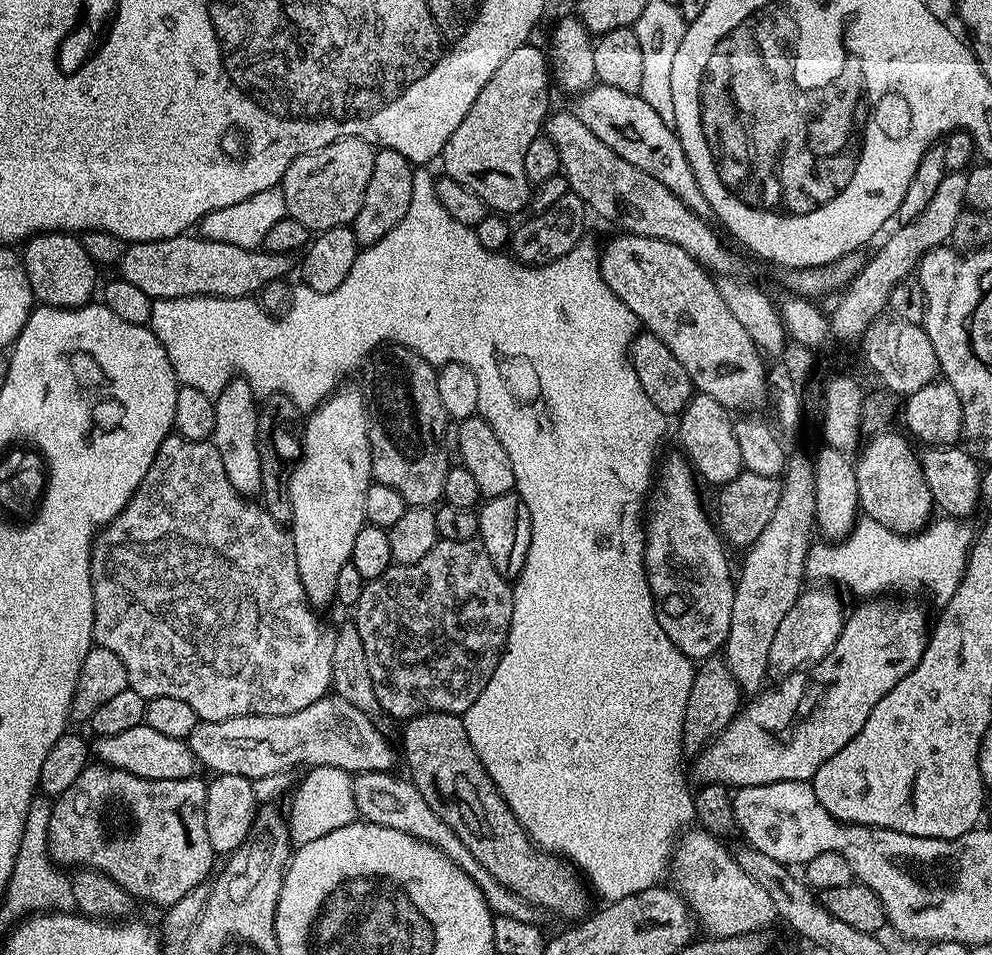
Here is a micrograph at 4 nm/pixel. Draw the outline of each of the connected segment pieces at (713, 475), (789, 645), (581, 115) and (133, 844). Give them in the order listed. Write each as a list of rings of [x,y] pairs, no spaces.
[[[703,394],[693,395],[692,401],[680,413],[678,423],[683,455],[701,481],[723,486],[734,482],[734,478],[745,471],[742,453],[738,450],[738,438],[734,434],[733,413],[724,408],[722,402]]]
[[[832,586],[805,587],[800,596],[790,606],[786,618],[774,633],[774,643],[770,646],[770,662],[768,671],[773,677],[783,678],[792,672],[799,672],[810,664],[816,664],[830,651],[834,642],[838,642],[838,634],[842,634],[846,619],[846,607],[840,601],[841,593]]]
[[[596,82],[587,91],[579,93],[575,100],[574,111],[578,122],[588,127],[596,137],[602,138],[602,142],[606,142],[606,146],[610,146],[614,154],[626,158],[630,166],[638,166],[638,170],[650,174],[650,178],[658,178],[658,182],[662,182],[666,190],[682,198],[682,202],[686,202],[686,206],[690,206],[694,214],[705,218],[712,216],[710,202],[706,202],[702,189],[694,178],[694,170],[686,158],[675,129],[666,124],[645,99],[639,94],[626,94],[626,90],[617,90],[614,86]]]
[[[89,763],[78,774],[74,786],[55,797],[48,827],[48,854],[53,864],[93,868],[109,876],[137,901],[161,904],[167,910],[178,898],[205,883],[213,875],[214,853],[206,835],[206,794],[208,785],[200,778],[190,780],[147,780],[126,770]]]

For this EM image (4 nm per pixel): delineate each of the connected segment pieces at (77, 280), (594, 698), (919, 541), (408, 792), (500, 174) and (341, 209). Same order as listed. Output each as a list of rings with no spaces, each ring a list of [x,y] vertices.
[[[41,232],[22,248],[21,260],[33,297],[45,307],[79,308],[93,299],[97,265],[94,264],[77,235],[68,232]]]
[[[428,166],[413,167],[414,191],[410,193],[406,218],[402,218],[402,222],[398,222],[398,226],[394,226],[386,238],[377,244],[367,245],[357,254],[354,267],[338,290],[315,292],[303,286],[293,287],[292,301],[279,318],[269,314],[260,305],[259,299],[247,296],[179,296],[153,300],[150,327],[158,342],[162,342],[162,350],[166,350],[166,358],[170,358],[170,366],[174,366],[176,379],[183,387],[202,390],[202,394],[215,398],[231,380],[243,377],[250,382],[253,392],[286,395],[300,410],[317,408],[341,387],[343,380],[340,379],[343,376],[350,375],[360,363],[361,367],[371,353],[389,342],[417,352],[427,364],[433,366],[461,364],[474,370],[474,378],[478,378],[476,411],[483,420],[490,422],[494,434],[498,434],[498,442],[502,442],[502,446],[506,446],[506,454],[510,454],[510,466],[514,466],[516,479],[515,491],[522,502],[526,502],[526,510],[530,510],[532,533],[526,566],[522,566],[522,574],[514,581],[512,625],[508,640],[504,643],[504,652],[490,682],[486,682],[486,690],[482,690],[482,694],[478,694],[478,702],[474,702],[474,706],[462,714],[466,734],[482,766],[496,783],[496,790],[502,794],[532,841],[543,851],[559,854],[565,861],[575,865],[591,891],[601,896],[601,901],[630,898],[630,894],[657,887],[663,881],[660,879],[669,875],[674,845],[681,833],[696,820],[694,792],[684,785],[684,772],[680,769],[680,756],[685,755],[682,722],[692,689],[694,664],[686,654],[682,654],[682,650],[678,650],[678,646],[674,646],[674,642],[670,642],[670,638],[666,638],[666,630],[658,626],[658,614],[644,565],[645,525],[642,521],[646,516],[646,501],[653,491],[654,473],[658,468],[656,447],[663,442],[670,420],[662,414],[662,410],[658,410],[658,406],[654,406],[654,402],[650,402],[650,398],[646,398],[646,390],[642,390],[642,382],[638,382],[638,374],[634,374],[629,352],[632,339],[638,334],[638,321],[630,306],[626,306],[626,302],[622,302],[618,294],[610,290],[610,286],[606,286],[600,273],[598,248],[589,242],[582,242],[570,250],[570,254],[549,264],[538,265],[522,264],[504,252],[486,250],[486,246],[478,242],[475,231],[458,222],[448,213],[446,206],[442,206],[436,193],[437,177],[432,176],[432,170]]]
[[[864,518],[857,523],[849,536],[843,537],[839,542],[813,543],[808,550],[808,561],[804,571],[811,579],[812,576],[816,579],[813,581],[831,582],[841,589],[849,588],[854,595],[860,596],[856,598],[880,598],[890,594],[886,592],[901,588],[904,592],[929,592],[937,600],[937,605],[942,606],[952,597],[954,590],[958,590],[960,579],[964,577],[964,571],[968,568],[974,532],[964,524],[967,523],[960,518],[936,518],[921,532],[902,536],[899,532],[890,530],[878,522]]]
[[[386,771],[361,772],[352,776],[354,802],[359,819],[370,824],[386,826],[390,830],[402,830],[438,850],[442,850],[442,854],[446,854],[446,858],[450,858],[450,862],[457,864],[479,886],[486,898],[488,908],[493,914],[535,921],[537,909],[526,903],[518,894],[514,894],[514,890],[502,886],[502,882],[498,882],[494,878],[494,874],[490,874],[490,870],[486,870],[486,866],[482,866],[482,862],[478,862],[478,858],[474,858],[474,854],[470,854],[470,850],[466,850],[462,838],[458,838],[458,834],[454,834],[454,830],[450,830],[450,826],[446,826],[446,822],[442,822],[442,818],[438,818],[438,814],[434,814],[434,810],[430,810],[430,802],[426,802],[426,798],[422,798],[420,791],[412,785],[411,779],[405,778],[403,775],[401,775],[402,777],[392,775],[391,771]]]
[[[534,44],[518,46],[518,50],[494,70],[490,82],[486,82],[478,98],[474,98],[474,106],[466,110],[466,118],[458,122],[458,130],[450,134],[442,153],[443,175],[474,190],[496,214],[527,209],[534,195],[534,185],[526,178],[526,150],[530,142],[541,135],[550,115],[549,57],[543,47],[535,48]]]
[[[347,136],[338,142],[330,142],[330,146],[322,146],[322,150],[314,150],[310,154],[302,154],[294,158],[294,162],[286,166],[286,174],[278,185],[286,198],[288,216],[302,222],[302,226],[306,226],[312,234],[351,225],[358,210],[362,210],[362,198],[366,198],[366,186],[370,186],[370,174],[374,174],[376,154],[377,149],[362,138]]]

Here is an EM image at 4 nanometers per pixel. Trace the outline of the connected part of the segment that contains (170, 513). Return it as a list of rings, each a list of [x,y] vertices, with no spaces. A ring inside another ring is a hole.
[[[167,436],[150,466],[144,481],[121,512],[100,529],[92,546],[92,589],[94,590],[93,641],[106,650],[114,650],[122,658],[122,666],[128,671],[128,687],[133,688],[145,701],[162,698],[178,698],[193,708],[200,720],[225,720],[250,714],[294,714],[306,710],[310,702],[329,695],[332,688],[336,632],[323,632],[320,620],[302,590],[302,578],[298,578],[298,558],[294,554],[292,533],[272,517],[259,503],[241,496],[230,484],[226,469],[222,466],[222,454],[207,440],[187,440],[184,436]]]

